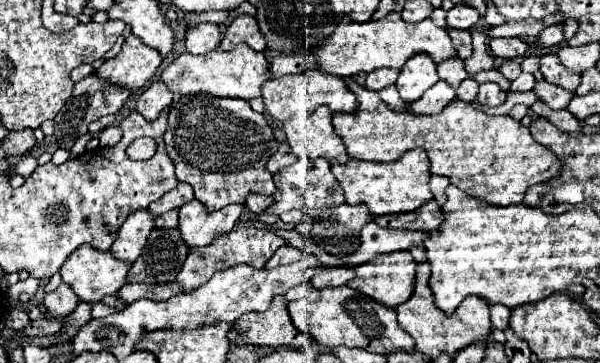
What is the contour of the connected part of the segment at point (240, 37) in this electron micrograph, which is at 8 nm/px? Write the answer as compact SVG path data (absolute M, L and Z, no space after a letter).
M237 16L225 30L221 40L221 50L231 50L237 44L249 44L253 50L263 52L267 46L267 40L263 38L257 22L253 16Z

